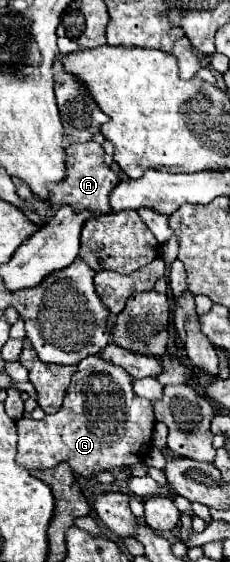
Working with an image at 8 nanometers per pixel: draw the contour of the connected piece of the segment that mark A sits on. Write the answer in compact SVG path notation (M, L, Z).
M95 141L73 143L71 147L65 149L65 155L67 155L67 175L65 175L63 183L51 187L51 199L47 199L47 201L51 205L69 205L75 213L85 211L85 209L93 211L95 215L111 213L109 195L111 195L115 183L119 183L119 175L103 163L101 145L97 145Z

